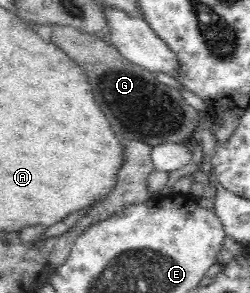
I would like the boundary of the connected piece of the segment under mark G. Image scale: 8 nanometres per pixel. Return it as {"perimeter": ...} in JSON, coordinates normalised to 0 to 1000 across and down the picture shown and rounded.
{"perimeter":[[[228,82],[204,85],[204,106],[204,143],[328,229],[372,328],[404,379],[420,379],[468,468],[608,498],[652,488],[752,491],[756,454],[788,427],[788,382],[708,300],[640,283],[612,246],[524,215],[452,150],[424,154],[380,116]]]}

